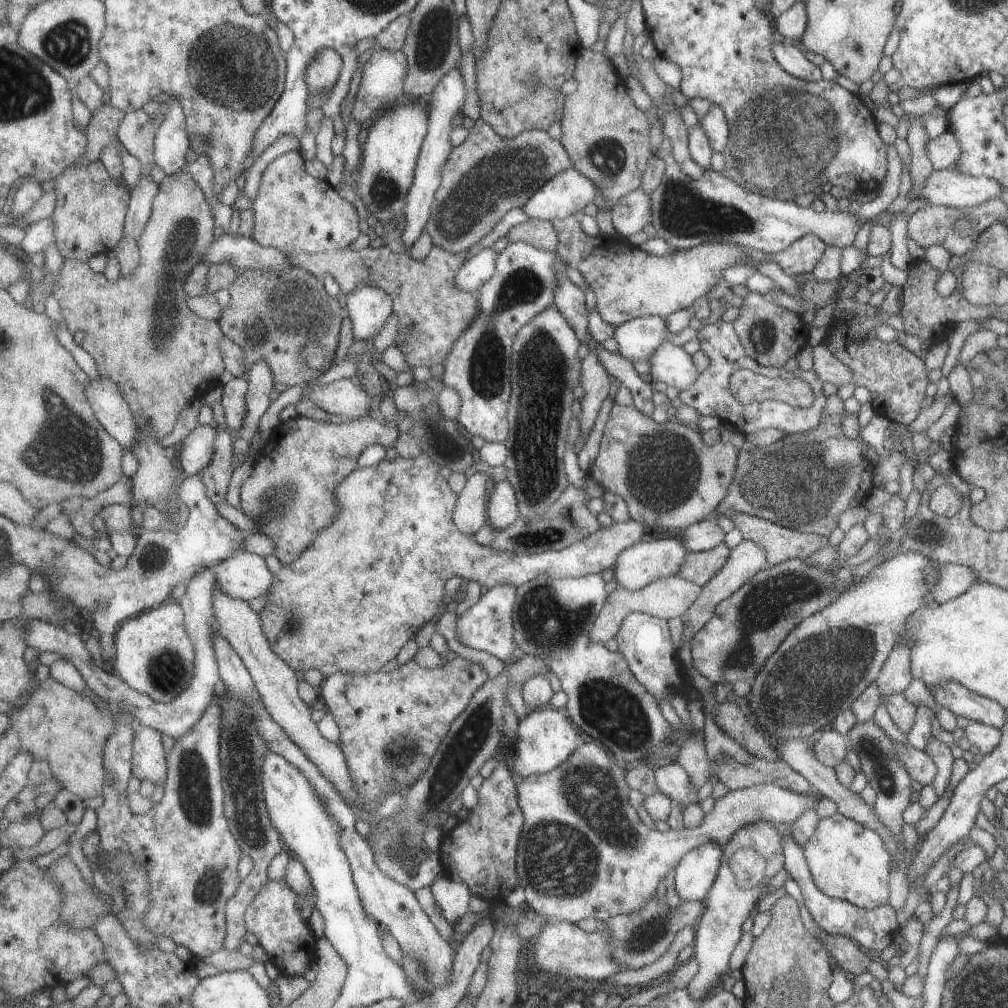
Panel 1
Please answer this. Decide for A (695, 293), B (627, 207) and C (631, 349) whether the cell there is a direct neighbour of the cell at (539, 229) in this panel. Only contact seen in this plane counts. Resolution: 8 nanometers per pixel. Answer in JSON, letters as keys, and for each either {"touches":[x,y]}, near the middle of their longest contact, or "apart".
{"A":{"touches":[557,235]},"B":"apart","C":"apart"}

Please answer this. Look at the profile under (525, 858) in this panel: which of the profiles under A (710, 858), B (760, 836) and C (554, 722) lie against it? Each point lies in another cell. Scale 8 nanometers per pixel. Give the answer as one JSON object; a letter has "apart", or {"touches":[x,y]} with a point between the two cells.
{"A":{"touches":[698,848]},"B":{"touches":[750,825]},"C":{"touches":[555,767]}}

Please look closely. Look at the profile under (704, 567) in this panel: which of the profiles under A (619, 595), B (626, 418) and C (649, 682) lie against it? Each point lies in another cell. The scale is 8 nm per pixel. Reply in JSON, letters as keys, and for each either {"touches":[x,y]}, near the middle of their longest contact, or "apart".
{"A":{"touches":[690,580]},"B":"apart","C":"apart"}

